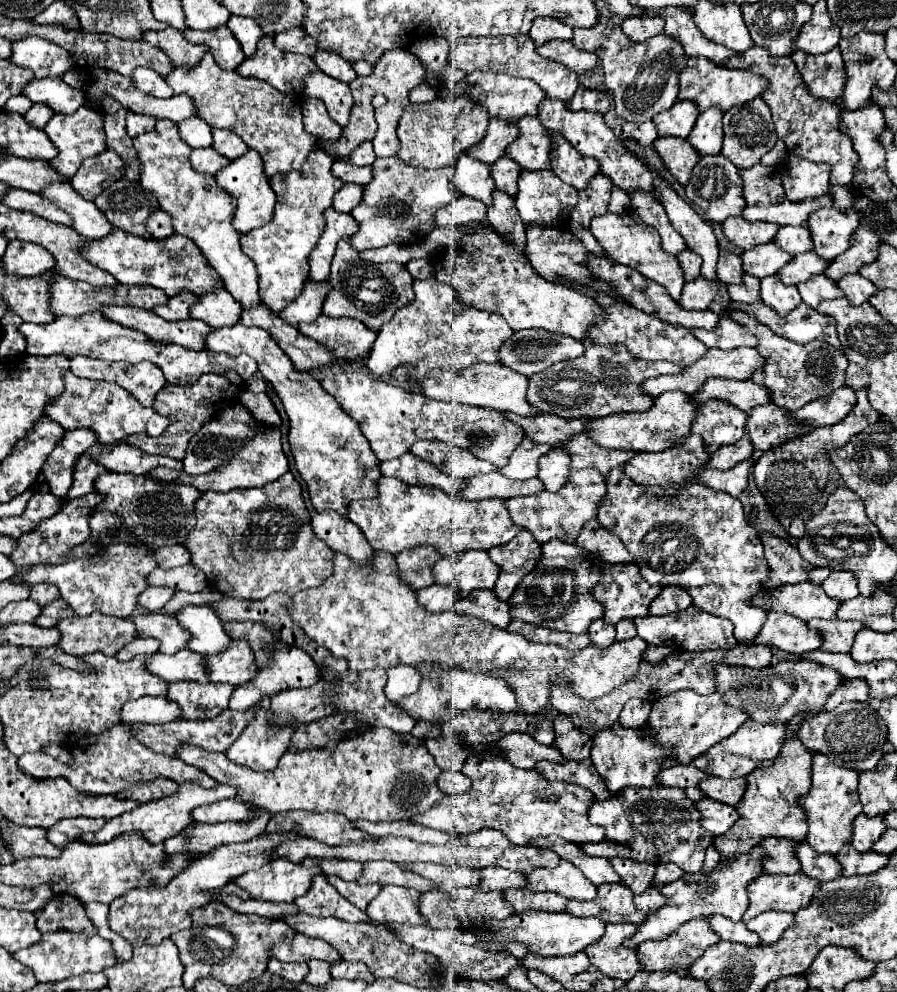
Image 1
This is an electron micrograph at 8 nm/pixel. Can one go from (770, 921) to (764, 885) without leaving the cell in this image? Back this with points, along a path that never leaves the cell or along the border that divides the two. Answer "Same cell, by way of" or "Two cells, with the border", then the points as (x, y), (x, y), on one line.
Two cells, with the border (748, 925), (749, 920), (752, 920), (753, 918), (759, 916), (759, 914), (765, 912), (781, 911), (794, 913)

